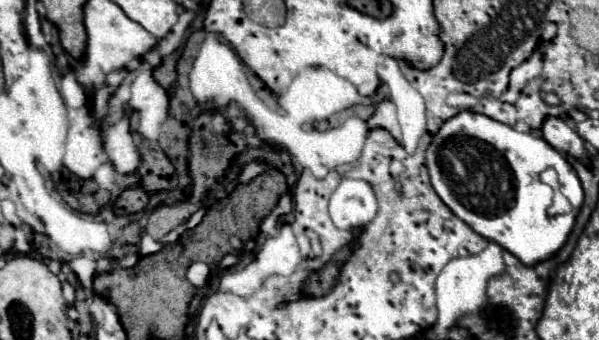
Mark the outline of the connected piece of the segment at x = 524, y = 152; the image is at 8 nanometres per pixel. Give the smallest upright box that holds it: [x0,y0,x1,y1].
[426,109,578,267]

